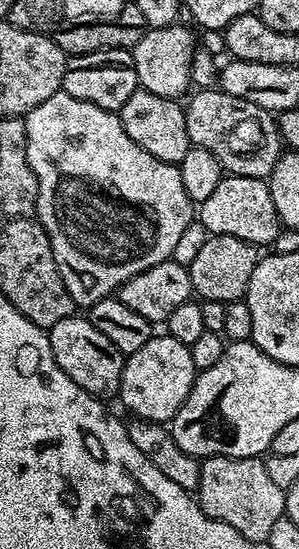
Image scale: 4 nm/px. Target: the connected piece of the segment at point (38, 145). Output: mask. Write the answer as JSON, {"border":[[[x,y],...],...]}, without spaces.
{"border":[[[62,89],[53,93],[53,97],[49,97],[49,101],[41,101],[41,105],[37,105],[32,111],[27,112],[23,124],[27,138],[27,160],[37,177],[39,220],[49,237],[49,245],[53,249],[53,257],[57,261],[59,276],[63,278],[63,284],[76,304],[83,306],[84,303],[84,308],[90,309],[97,301],[112,298],[118,292],[119,286],[125,281],[129,281],[137,273],[174,256],[177,240],[181,237],[181,233],[185,233],[185,229],[197,215],[196,204],[191,202],[189,193],[185,193],[185,185],[181,181],[181,173],[176,164],[161,161],[157,157],[153,157],[153,153],[145,153],[145,149],[141,149],[141,145],[137,145],[137,141],[133,141],[133,137],[129,137],[129,133],[125,133],[123,122],[116,112],[101,109],[97,105],[93,105],[91,101],[81,101]]]}

